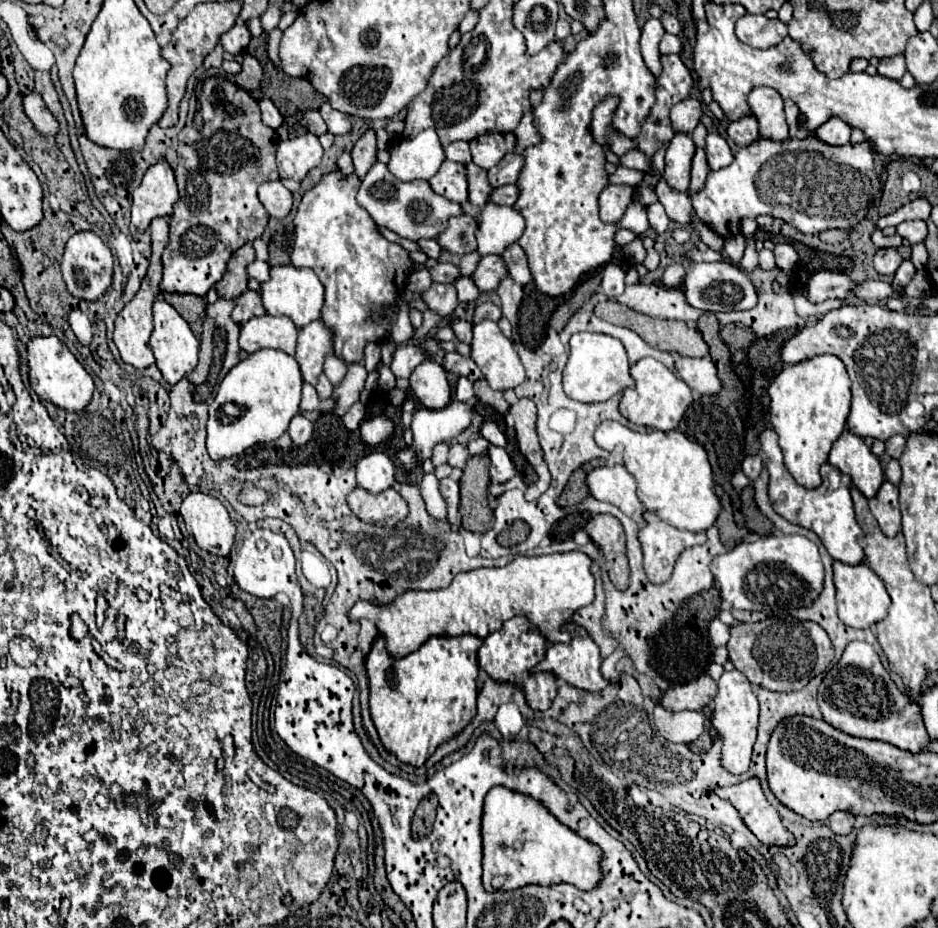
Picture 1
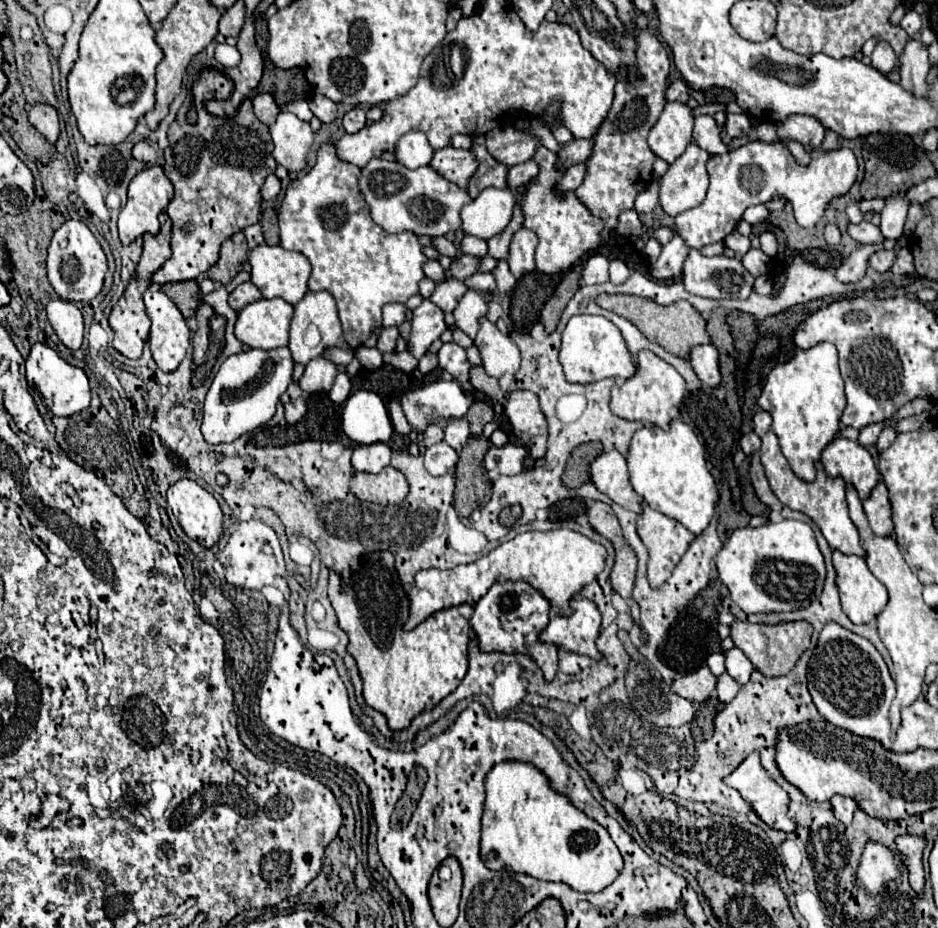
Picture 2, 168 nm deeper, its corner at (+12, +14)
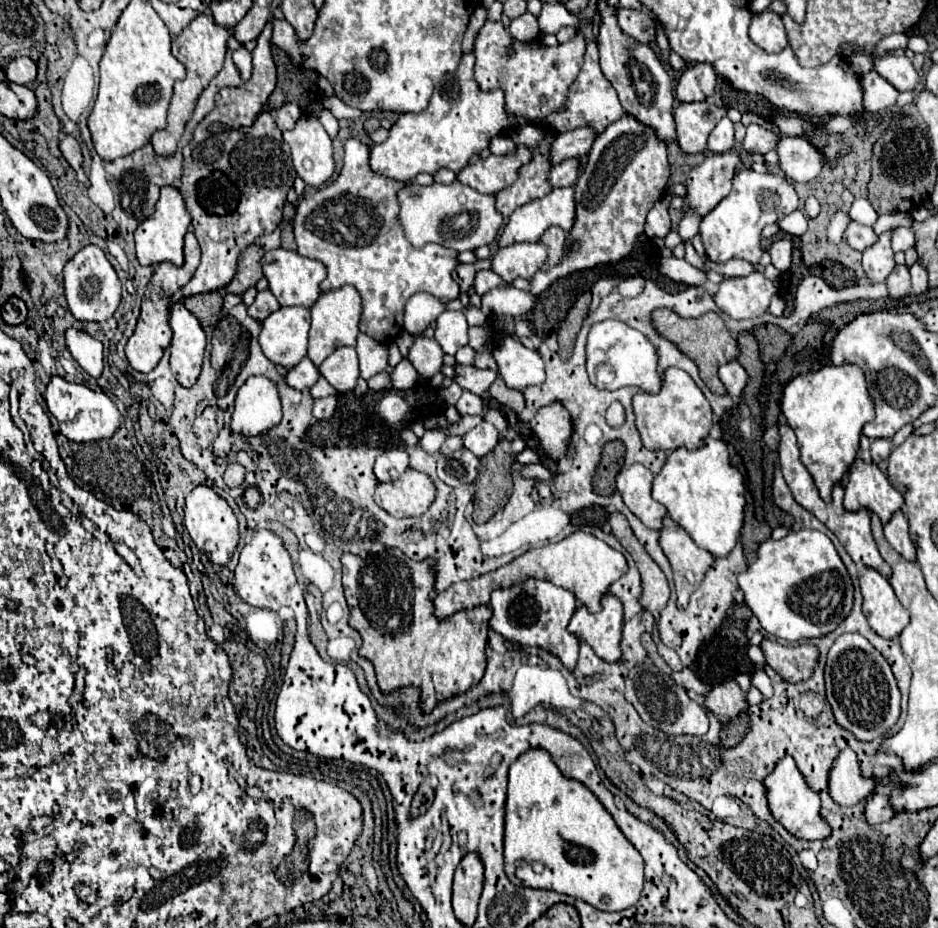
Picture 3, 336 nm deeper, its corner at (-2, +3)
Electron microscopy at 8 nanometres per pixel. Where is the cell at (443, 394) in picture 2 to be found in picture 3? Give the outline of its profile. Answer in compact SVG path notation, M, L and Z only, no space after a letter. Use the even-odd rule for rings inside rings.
M465 390L465 392L461 394L461 398L457 400L455 408L457 408L457 412L459 412L461 416L475 416L475 414L481 416L481 414L485 412L481 398L475 396L475 394L469 392L469 390Z

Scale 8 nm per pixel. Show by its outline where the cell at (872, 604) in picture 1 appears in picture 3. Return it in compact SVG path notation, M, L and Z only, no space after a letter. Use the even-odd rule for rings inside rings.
M865 568L859 578L863 594L863 614L869 626L883 638L895 638L909 624L909 612L895 596L889 580L873 568Z

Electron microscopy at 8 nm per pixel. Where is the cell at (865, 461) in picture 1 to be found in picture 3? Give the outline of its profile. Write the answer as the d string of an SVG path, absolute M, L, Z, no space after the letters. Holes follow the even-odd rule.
M855 460L847 472L845 484L845 508L867 508L875 512L881 522L889 522L893 512L903 506L903 496L889 484L887 476L871 462Z

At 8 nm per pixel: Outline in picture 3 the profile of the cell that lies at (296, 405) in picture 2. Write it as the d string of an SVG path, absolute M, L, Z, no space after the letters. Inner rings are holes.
M327 396L327 398L319 398L315 400L313 404L313 416L317 420L327 420L331 418L333 410L335 410L335 404L337 404L337 398L335 396Z

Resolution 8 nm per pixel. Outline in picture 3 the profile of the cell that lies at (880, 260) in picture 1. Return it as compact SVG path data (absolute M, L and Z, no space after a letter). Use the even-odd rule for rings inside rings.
M905 264L895 266L895 270L887 278L887 288L889 288L889 296L891 298L901 298L901 296L907 296L911 292L909 268Z

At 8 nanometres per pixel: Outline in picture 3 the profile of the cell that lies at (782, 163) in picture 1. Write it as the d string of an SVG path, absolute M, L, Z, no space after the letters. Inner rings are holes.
M739 170L733 178L731 192L713 208L699 226L699 236L703 240L705 252L711 262L727 262L731 258L743 258L751 264L759 262L761 250L761 230L765 224L779 220L781 216L796 210L799 197L793 184L779 174L759 174L755 170Z

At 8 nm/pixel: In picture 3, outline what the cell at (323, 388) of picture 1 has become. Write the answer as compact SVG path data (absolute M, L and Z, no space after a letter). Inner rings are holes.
M319 378L313 386L311 386L311 396L317 400L317 398L325 398L325 396L333 396L337 394L337 390L325 380L325 378Z

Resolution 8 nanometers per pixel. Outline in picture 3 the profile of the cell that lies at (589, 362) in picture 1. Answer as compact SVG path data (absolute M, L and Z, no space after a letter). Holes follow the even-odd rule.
M603 320L591 326L587 336L587 374L591 384L599 390L617 390L623 386L637 386L645 392L659 392L661 378L657 374L657 354L649 340L619 320Z

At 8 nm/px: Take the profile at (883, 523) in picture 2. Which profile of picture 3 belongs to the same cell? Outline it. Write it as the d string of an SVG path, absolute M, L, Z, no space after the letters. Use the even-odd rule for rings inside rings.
M899 510L893 514L893 518L885 524L885 538L887 542L907 560L915 560L915 544L909 538L909 528L907 528L907 518Z

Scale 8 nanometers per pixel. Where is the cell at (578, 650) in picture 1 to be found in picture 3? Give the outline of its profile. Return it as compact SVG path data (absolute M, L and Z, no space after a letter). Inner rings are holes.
M605 596L601 606L603 610L597 614L589 614L585 606L577 608L567 630L589 644L605 662L617 662L621 656L619 640L623 628L623 608L615 596Z

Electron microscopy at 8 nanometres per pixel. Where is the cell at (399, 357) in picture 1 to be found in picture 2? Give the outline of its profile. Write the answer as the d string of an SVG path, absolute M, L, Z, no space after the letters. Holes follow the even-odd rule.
M423 301L413 311L411 321L411 337L409 337L409 353L421 359L427 351L427 347L441 337L441 333L447 329L445 313L431 301Z

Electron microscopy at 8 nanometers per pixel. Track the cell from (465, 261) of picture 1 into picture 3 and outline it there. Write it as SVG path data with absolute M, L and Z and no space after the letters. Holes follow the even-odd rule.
M555 188L551 190L545 198L533 200L521 208L517 208L511 218L509 224L503 228L501 236L499 236L499 248L507 248L515 242L537 242L539 236L549 228L549 226L559 226L565 232L569 232L575 224L575 190L569 188Z

